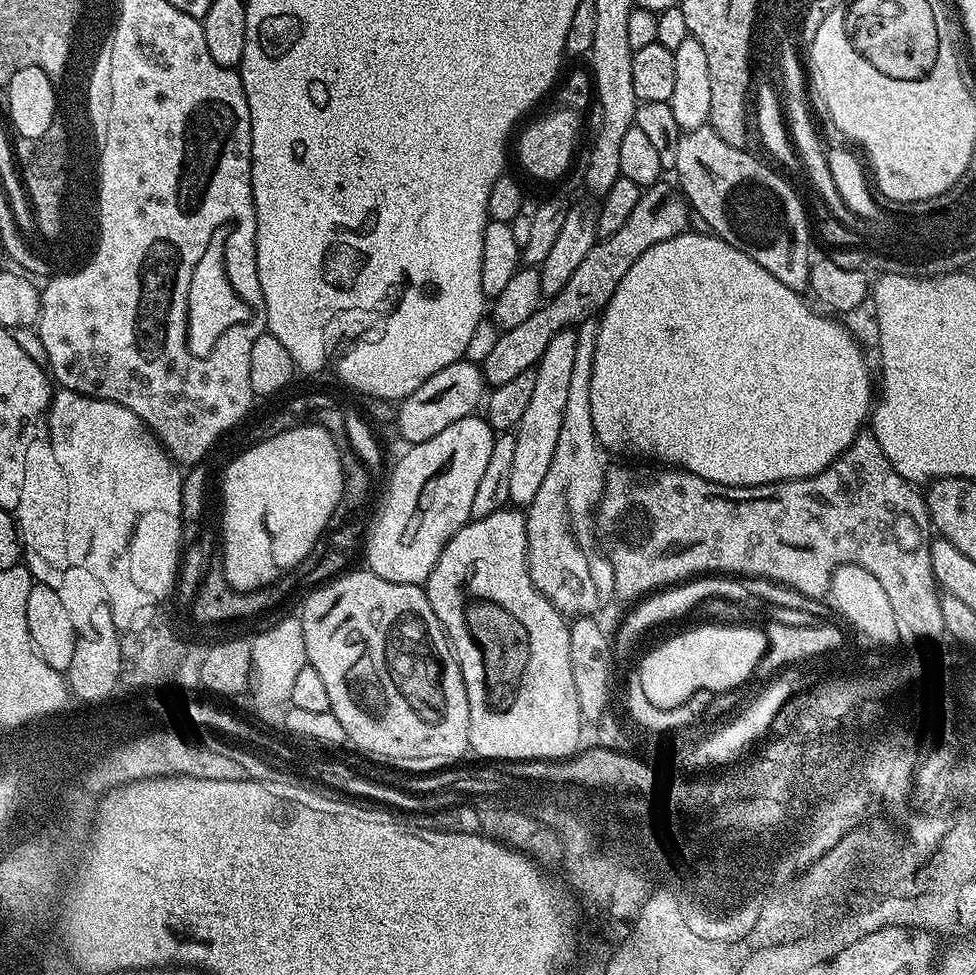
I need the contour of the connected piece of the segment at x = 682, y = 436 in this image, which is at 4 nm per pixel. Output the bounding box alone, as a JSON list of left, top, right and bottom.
[590,230,874,484]

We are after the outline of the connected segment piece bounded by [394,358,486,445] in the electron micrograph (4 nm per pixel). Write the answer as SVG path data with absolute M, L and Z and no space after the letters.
M461 358L450 366L438 370L438 374L426 378L426 382L422 382L422 386L414 390L414 394L399 401L394 428L397 428L396 432L400 438L408 439L412 445L421 444L434 438L434 434L442 434L446 426L473 415L481 407L485 392L486 385L481 365L471 364L468 358Z

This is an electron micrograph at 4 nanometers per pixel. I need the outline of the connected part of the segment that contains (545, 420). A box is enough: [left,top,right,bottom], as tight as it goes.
[508,330,576,506]

